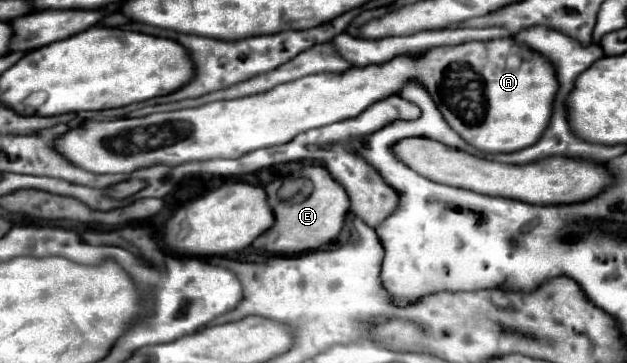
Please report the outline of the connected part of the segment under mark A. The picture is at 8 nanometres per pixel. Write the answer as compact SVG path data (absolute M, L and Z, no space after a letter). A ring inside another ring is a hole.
M505 37L493 41L469 41L461 45L433 47L421 55L399 55L381 65L367 67L351 67L347 73L317 73L307 75L291 83L277 85L275 89L251 97L231 99L231 101L215 101L195 109L171 111L171 113L153 113L141 119L115 119L115 121L85 121L75 129L63 133L55 143L55 151L73 163L79 169L91 173L133 173L135 169L165 163L165 165L181 165L187 161L203 161L203 159L237 159L245 153L251 153L261 147L281 145L291 141L295 135L325 127L349 117L357 117L369 105L387 99L399 93L409 81L419 83L425 91L429 91L437 109L443 113L445 121L451 125L461 139L471 143L475 149L483 153L511 153L525 147L535 145L541 139L543 131L549 125L553 113L553 101L559 91L559 79L555 67L541 53L533 51L525 43Z

